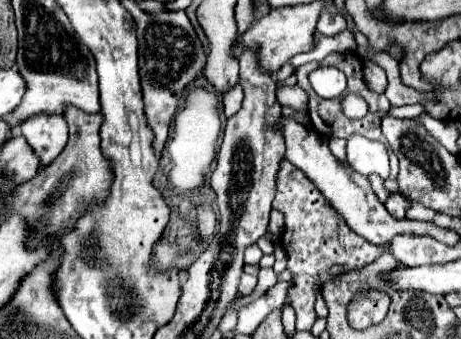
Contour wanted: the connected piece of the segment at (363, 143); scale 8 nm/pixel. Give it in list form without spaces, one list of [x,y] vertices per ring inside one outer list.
[[[357,133],[347,139],[347,163],[361,175],[375,173],[381,179],[389,177],[389,157],[385,145]]]

